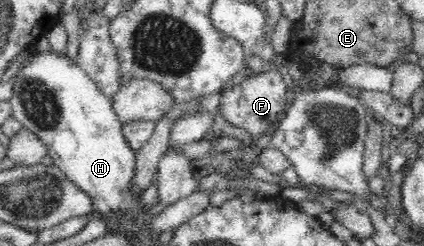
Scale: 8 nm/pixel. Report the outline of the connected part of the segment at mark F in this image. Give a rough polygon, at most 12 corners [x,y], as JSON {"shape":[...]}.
{"shape":[[276,69],[225,84],[218,112],[254,138],[279,128],[290,90]]}

